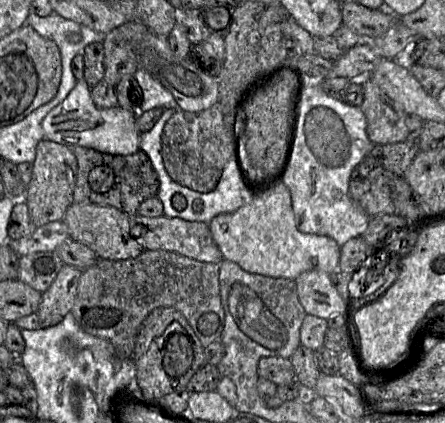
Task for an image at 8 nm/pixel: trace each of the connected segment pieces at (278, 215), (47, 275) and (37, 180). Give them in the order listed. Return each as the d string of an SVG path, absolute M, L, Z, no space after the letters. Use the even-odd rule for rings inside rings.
M284 182L262 196L250 199L234 212L215 216L209 222L209 229L223 258L235 262L250 273L295 280L300 274L310 270L322 270L328 274L341 272L339 270L340 247L333 238L302 233L297 229L291 194Z
M55 251L35 252L20 257L17 278L43 293L53 283L63 265Z
M46 138L39 141L36 147L36 158L33 162L32 178L23 198L36 226L63 219L72 204L77 172L77 159L72 148Z

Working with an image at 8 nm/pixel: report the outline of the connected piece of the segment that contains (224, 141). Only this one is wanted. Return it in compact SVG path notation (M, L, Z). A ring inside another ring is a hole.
M219 103L199 113L176 110L161 134L161 155L168 175L200 193L213 191L226 163L232 159L232 127L227 127Z

